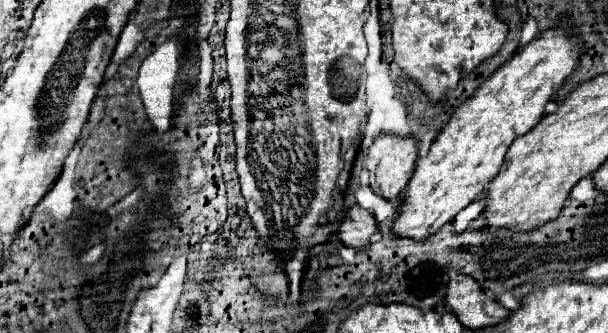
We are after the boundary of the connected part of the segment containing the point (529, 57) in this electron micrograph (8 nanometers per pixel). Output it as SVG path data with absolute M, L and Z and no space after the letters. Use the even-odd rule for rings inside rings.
M558 27L538 35L492 73L480 89L454 111L452 119L432 141L428 155L416 161L414 175L402 191L402 207L392 221L392 233L396 237L422 241L476 201L486 185L498 175L510 143L540 123L544 105L552 99L552 93L564 79L572 75L578 57L578 37L570 35L564 27Z

